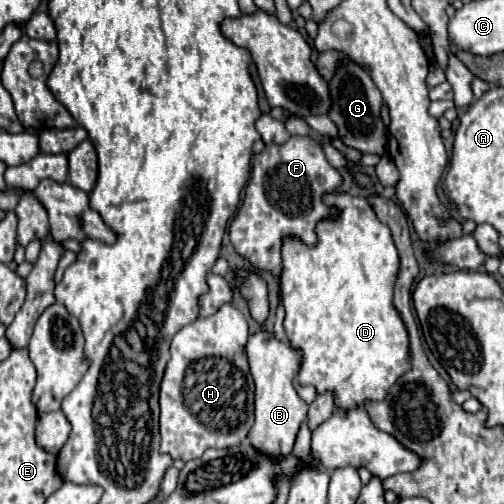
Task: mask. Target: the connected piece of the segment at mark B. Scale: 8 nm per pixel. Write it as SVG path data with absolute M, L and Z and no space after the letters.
M258 331L252 335L248 339L246 353L256 385L254 425L248 433L248 439L252 445L256 445L256 449L260 449L260 453L268 453L268 457L286 457L292 453L298 427L308 413L308 405L296 395L296 389L292 385L292 379L300 367L300 353L294 351L286 341L274 339L270 331Z

